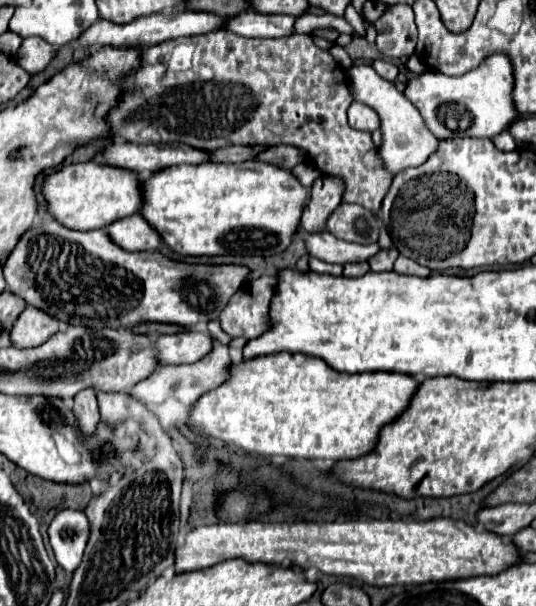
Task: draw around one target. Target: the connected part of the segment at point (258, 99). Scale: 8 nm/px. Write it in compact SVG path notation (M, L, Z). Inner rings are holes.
M213 30L207 34L196 35L191 37L179 38L175 40L169 40L157 44L157 46L149 46L149 48L143 48L141 54L139 54L139 68L129 74L129 76L123 76L119 78L119 86L121 86L121 96L119 96L119 102L111 108L111 112L107 114L105 122L109 124L109 130L111 130L111 136L113 138L123 138L127 142L135 142L135 144L161 144L161 142L185 142L187 146L193 146L193 148L199 148L199 150L217 150L217 148L223 148L223 146L231 146L231 144L243 144L243 146L253 146L253 144L267 144L267 146L273 146L273 144L283 144L294 146L305 152L305 158L309 162L317 162L317 170L321 170L323 174L329 174L329 176L341 176L345 180L345 194L343 194L343 202L355 202L355 204L361 204L365 206L367 210L373 210L377 212L379 206L381 206L381 200L383 196L387 194L389 190L389 184L393 180L393 176L389 172L383 170L381 166L381 160L379 160L379 152L377 152L377 146L373 144L371 140L371 134L369 132L359 132L359 130L353 130L349 124L347 124L347 108L351 106L353 98L349 94L349 88L347 88L347 74L343 70L343 66L339 66L329 52L317 48L311 40L309 34L291 34L289 38L243 38L243 36L237 36L237 34L231 34L231 32L225 32L225 30ZM145 86L151 86L149 92L143 92ZM271 124L277 124L277 126L285 126L285 132L283 134L275 134L271 130Z

